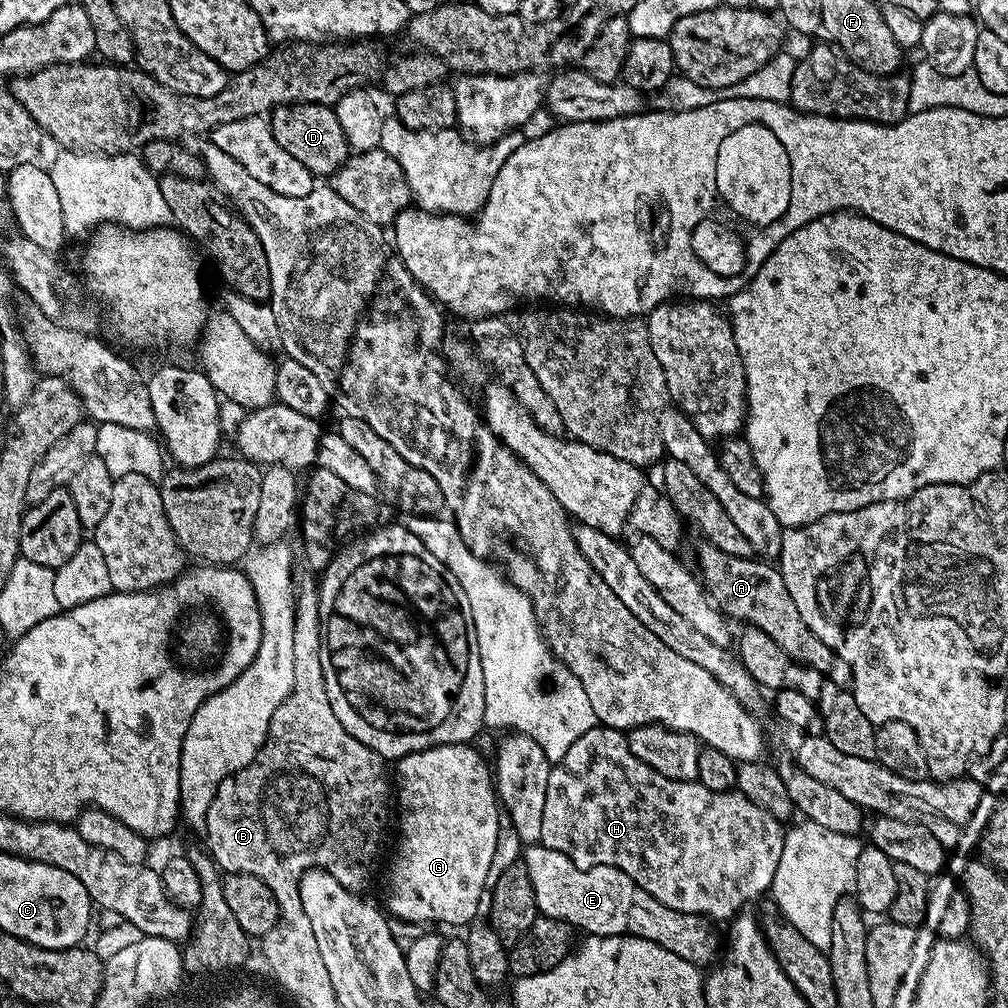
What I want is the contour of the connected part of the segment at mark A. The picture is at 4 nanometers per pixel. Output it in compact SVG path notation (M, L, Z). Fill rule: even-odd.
M701 543L696 556L700 559L698 576L704 585L713 604L725 617L736 620L744 620L751 627L762 630L786 654L791 660L800 664L808 664L814 670L822 673L825 680L834 682L840 688L851 689L852 674L851 668L802 622L802 614L798 614L798 606L794 606L794 598L790 598L790 590L786 590L786 582L782 578L779 567L770 565L768 562L761 562L756 558L743 560L737 556L726 554L718 550L713 544ZM764 563L764 564L759 564Z

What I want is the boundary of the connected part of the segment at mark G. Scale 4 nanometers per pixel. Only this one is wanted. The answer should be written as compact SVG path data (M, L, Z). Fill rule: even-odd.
M471 743L467 744L440 744L437 748L427 748L426 750L422 750L421 752L411 752L408 756L401 756L399 760L395 761L394 764L394 800L400 803L400 845L396 848L396 861L392 864L392 885L388 888L388 908L387 911L391 913L393 917L397 920L409 920L410 922L414 922L415 924L423 924L425 926L431 925L430 922L433 920L436 924L464 924L463 926L468 926L473 923L477 919L476 911L481 911L482 908L482 900L480 904L480 895L482 897L485 895L486 889L490 884L490 877L494 872L494 865L496 863L496 847L498 846L498 834L500 833L500 826L502 823L502 809L498 803L498 793L496 790L496 786L494 783L494 772L490 767L489 761L488 764L486 761L480 757L480 752L473 746Z

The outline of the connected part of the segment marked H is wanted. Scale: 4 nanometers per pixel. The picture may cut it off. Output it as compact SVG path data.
M597 726L582 734L565 756L551 765L540 843L558 850L558 854L566 854L579 868L614 866L622 874L630 874L646 894L658 898L670 910L707 916L712 922L728 922L743 909L743 904L771 889L778 858L782 858L784 833L781 821L740 791L715 792L706 790L696 780L666 778L634 758L621 729Z

